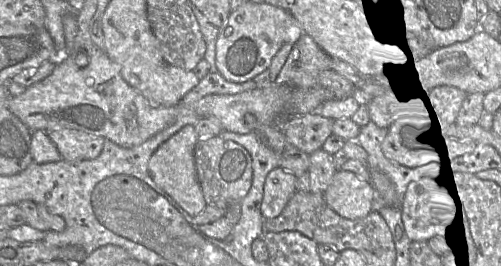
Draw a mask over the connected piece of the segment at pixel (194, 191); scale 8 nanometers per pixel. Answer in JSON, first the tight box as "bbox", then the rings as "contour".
{"bbox":[148,125,207,218],"contour":[[[187,125],[164,142],[148,162],[148,171],[155,184],[192,218],[203,212],[207,206],[197,179],[194,161],[194,150],[198,141],[194,126]]]}

